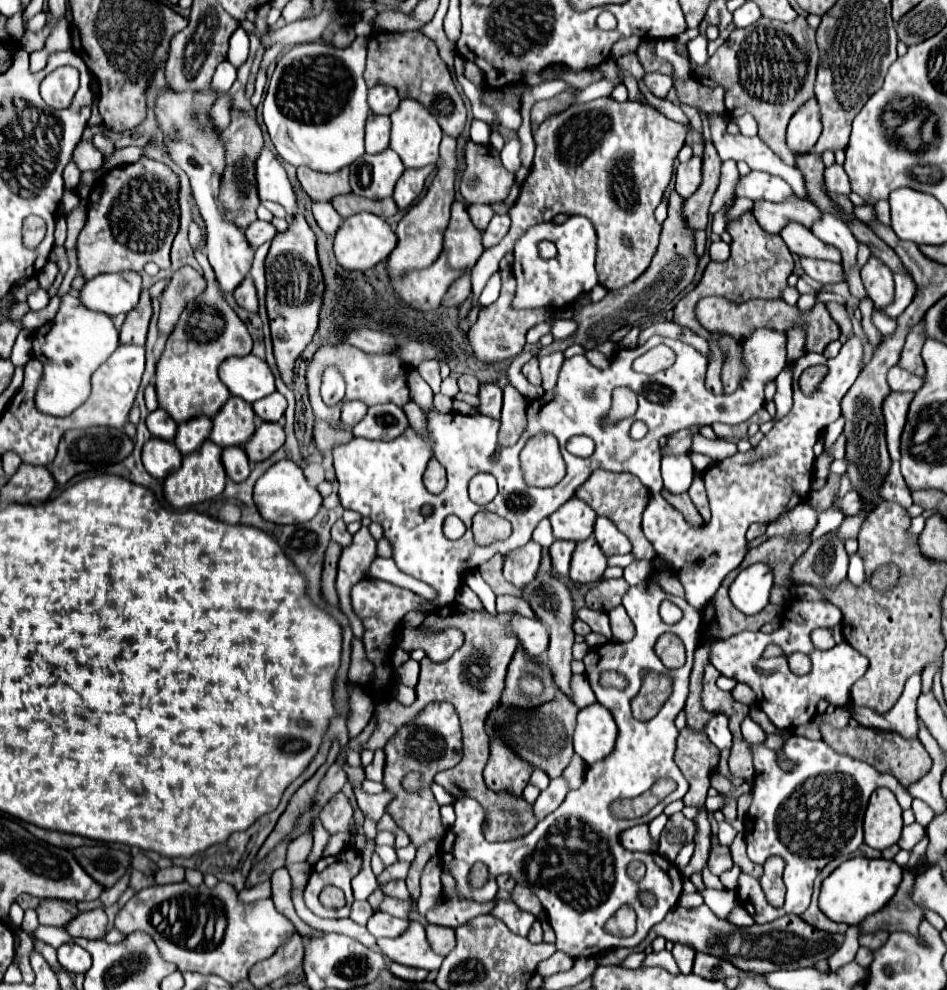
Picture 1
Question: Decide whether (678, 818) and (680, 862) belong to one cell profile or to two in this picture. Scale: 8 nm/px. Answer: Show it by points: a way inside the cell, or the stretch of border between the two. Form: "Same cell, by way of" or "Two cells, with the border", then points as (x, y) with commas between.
Two cells, with the border (673, 863), (675, 862), (675, 859), (677, 858), (679, 851), (681, 851), (681, 849), (685, 845), (687, 845), (687, 843), (694, 842)

